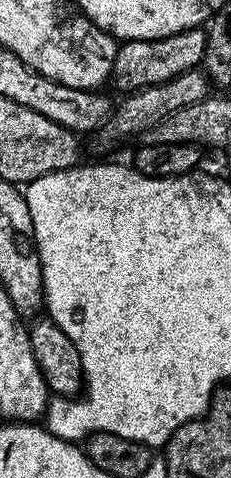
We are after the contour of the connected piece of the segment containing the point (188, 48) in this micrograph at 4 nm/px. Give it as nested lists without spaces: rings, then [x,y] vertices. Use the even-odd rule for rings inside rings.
[[[196,28],[157,40],[124,41],[120,45],[111,69],[113,83],[115,82],[116,88],[123,90],[122,92],[134,92],[202,67],[206,39],[207,30]]]

